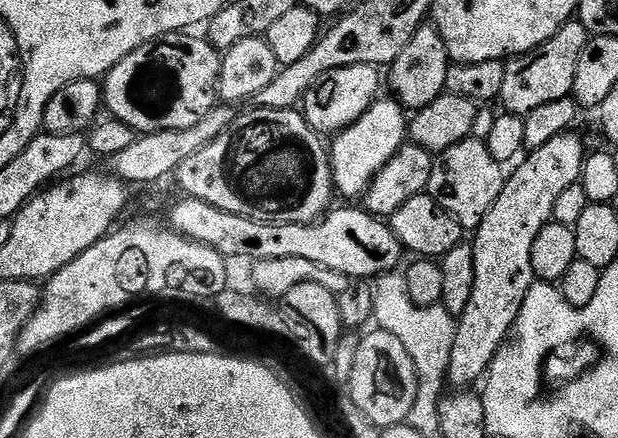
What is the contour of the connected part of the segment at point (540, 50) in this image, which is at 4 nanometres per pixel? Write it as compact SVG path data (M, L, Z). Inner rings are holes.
M574 18L566 22L547 42L535 46L522 56L510 56L505 60L503 74L503 90L499 97L504 111L510 116L524 118L531 110L544 106L547 102L559 102L559 98L573 95L575 86L575 70L579 70L579 57L583 54L583 46L587 46L591 33L581 25L580 19Z

